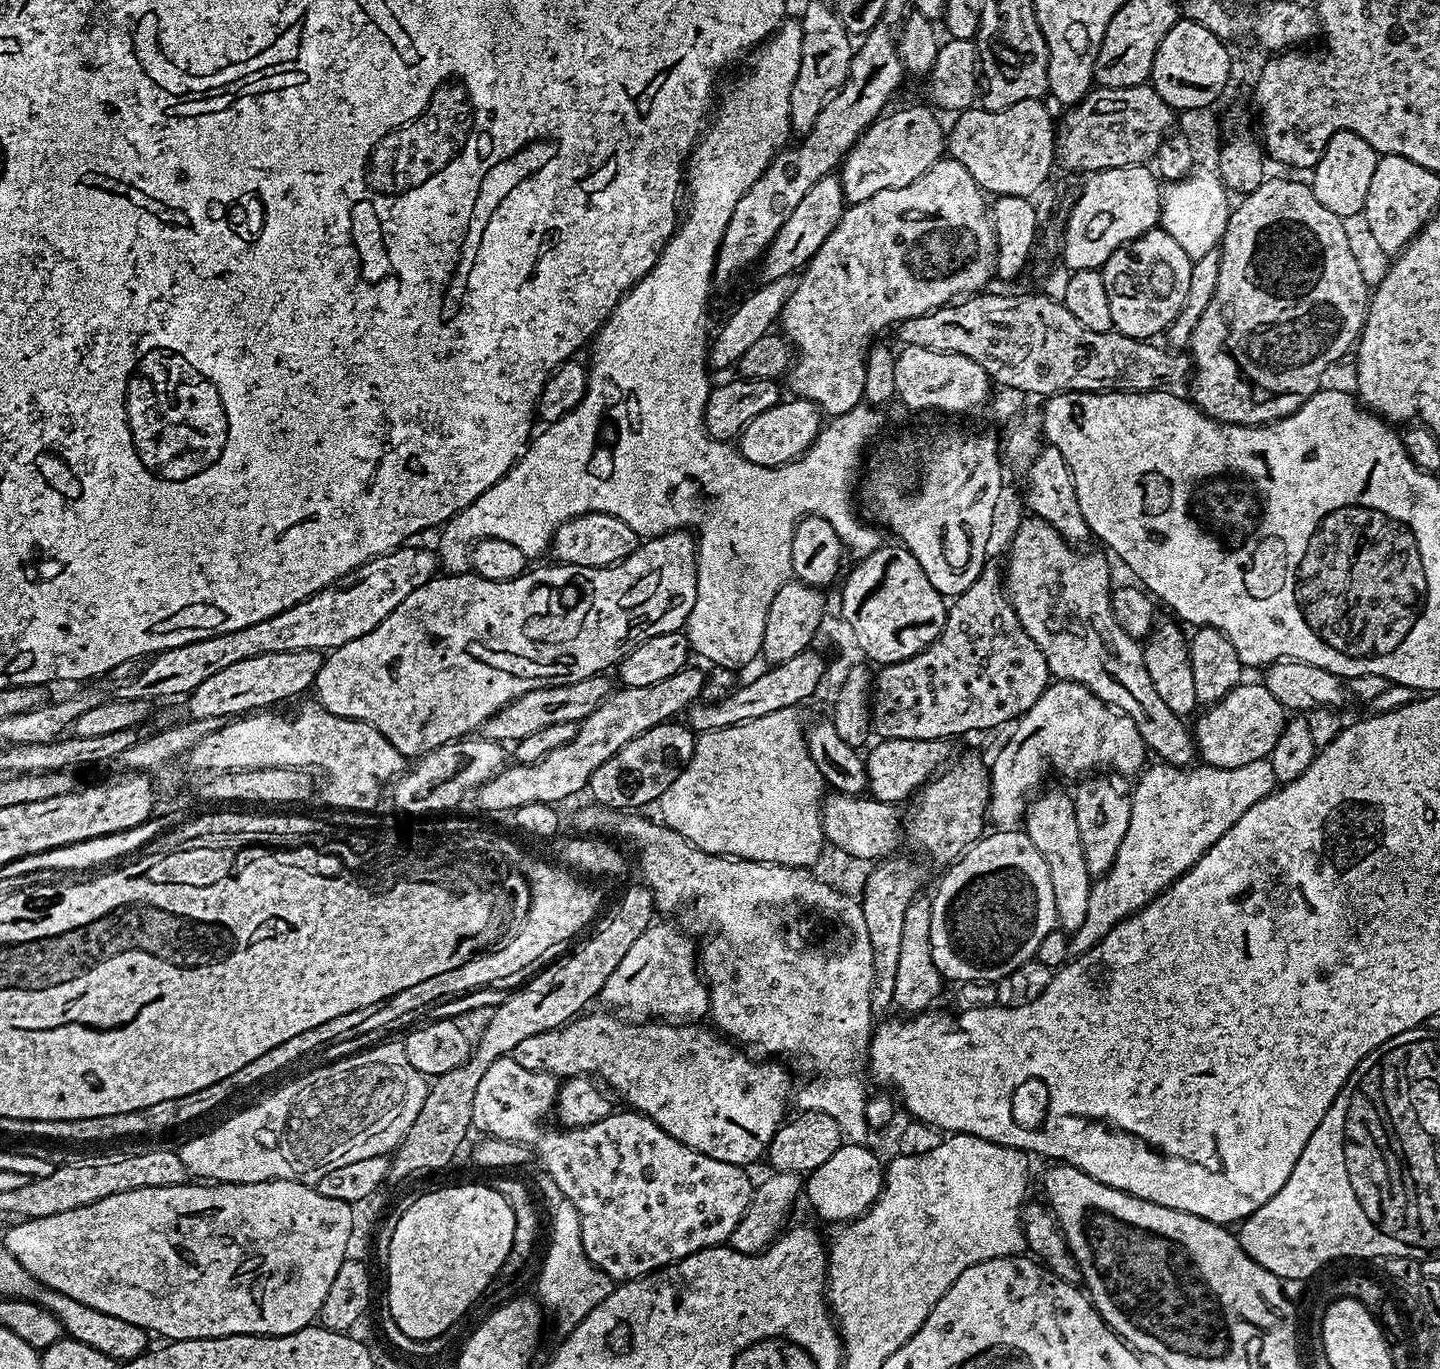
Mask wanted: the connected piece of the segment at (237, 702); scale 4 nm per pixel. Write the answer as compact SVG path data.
M292 650L282 654L258 654L258 658L246 658L242 662L234 662L234 666L226 666L226 670L218 670L218 674L210 674L202 686L188 693L187 715L191 719L239 718L261 710L280 706L283 700L292 700L304 691L311 689L318 678L318 670L324 665L324 656L314 650Z

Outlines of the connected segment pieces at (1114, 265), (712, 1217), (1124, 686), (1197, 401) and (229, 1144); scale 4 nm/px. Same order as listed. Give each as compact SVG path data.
M1159 226L1114 250L1102 269L1113 329L1135 340L1167 333L1186 302L1192 262L1186 250Z
M509 1054L498 1058L498 1062L493 1062L491 1066L486 1066L486 1074L482 1074L482 1082L478 1082L478 1090L474 1093L474 1106L472 1107L472 1127L478 1133L488 1138L498 1140L513 1140L519 1144L534 1146L534 1156L540 1159L542 1167L548 1171L548 1176L552 1179L552 1184L561 1193L563 1199L568 1200L578 1210L580 1215L580 1225L582 1226L582 1250L586 1250L586 1258L598 1270L602 1270L612 1279L613 1282L623 1282L626 1280L637 1280L639 1276L648 1276L651 1272L657 1272L667 1264L674 1264L676 1261L686 1258L703 1248L718 1248L727 1245L732 1239L734 1230L738 1222L748 1213L748 1208L752 1204L752 1193L754 1191L754 1180L747 1176L745 1169L738 1164L730 1162L718 1162L718 1158L710 1158L682 1142L678 1138L670 1138L662 1126L658 1126L642 1113L635 1110L613 1110L609 1116L602 1118L593 1124L587 1124L581 1128L566 1128L555 1126L556 1128L544 1128L543 1120L547 1116L553 1115L556 1106L556 1095L558 1093L558 1080L551 1072L535 1072L526 1070L516 1060L515 1055Z
M1029 519L1017 526L1012 536L1012 545L1008 548L1006 595L1012 603L1012 609L1018 614L1018 622L1022 622L1026 634L1030 634L1038 650L1042 650L1049 673L1056 680L1069 680L1086 686L1116 711L1129 716L1134 726L1138 726L1138 734L1142 734L1145 749L1151 755L1152 752L1156 755L1153 757L1163 763L1173 764L1176 768L1191 765L1198 753L1189 725L1187 728L1184 725L1187 723L1175 716L1166 702L1162 702L1158 690L1154 690L1154 682L1150 682L1150 670L1146 670L1143 647L1134 638L1130 638L1130 634L1126 634L1126 630L1122 630L1114 618L1112 593L1108 584L1109 557L1103 551L1077 550L1064 540L1054 526L1042 519Z
M1265 179L1253 192L1247 193L1240 205L1233 207L1228 214L1226 234L1220 239L1220 265L1218 266L1218 287L1214 290L1214 298L1210 298L1210 306L1198 318L1198 326L1192 328L1190 345L1190 399L1196 407L1201 408L1207 416L1221 420L1227 424L1268 424L1272 420L1280 420L1283 416L1294 414L1302 402L1306 402L1320 391L1324 371L1331 364L1336 364L1344 355L1353 351L1359 341L1360 332L1364 329L1364 318L1368 311L1370 284L1364 281L1364 272L1360 269L1360 260L1348 241L1348 232L1344 229L1345 221L1334 210L1326 210L1318 198L1314 198L1314 190L1300 180Z
M399 1043L380 1044L377 1048L356 1052L353 1056L346 1057L345 1060L324 1064L321 1068L316 1068L313 1072L308 1072L305 1076L300 1076L297 1080L282 1085L273 1096L268 1096L265 1100L260 1100L257 1104L242 1109L237 1116L222 1121L213 1132L204 1132L201 1136L190 1137L184 1145L179 1145L178 1151L189 1174L204 1182L245 1184L246 1182L266 1182L267 1180L297 1180L300 1184L314 1186L320 1181L322 1174L326 1174L338 1166L346 1166L346 1162L358 1162L358 1158L374 1158L391 1153L394 1146L400 1143L400 1137L405 1136L410 1130L414 1118L418 1118L418 1110L422 1110L422 1102L426 1098L429 1087L430 1084L426 1077L407 1061L403 1047Z

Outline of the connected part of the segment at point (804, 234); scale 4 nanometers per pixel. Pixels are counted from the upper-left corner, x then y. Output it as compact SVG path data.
M839 175L823 176L818 182L814 182L814 186L806 190L802 202L794 206L794 214L786 218L786 222L782 224L782 230L778 230L774 242L770 242L767 252L759 261L758 269L760 268L761 276L759 279L769 284L776 278L799 273L804 265L811 262L814 254L818 254L822 242L830 238L834 226L838 226L842 218L845 207L846 201Z

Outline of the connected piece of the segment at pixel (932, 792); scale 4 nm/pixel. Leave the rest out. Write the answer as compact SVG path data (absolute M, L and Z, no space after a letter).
M964 756L954 764L922 785L911 797L907 805L908 816L906 812L902 820L907 839L909 836L940 866L960 859L972 844L985 835L984 820L986 824L990 812L990 772L985 761L983 764L976 756Z

